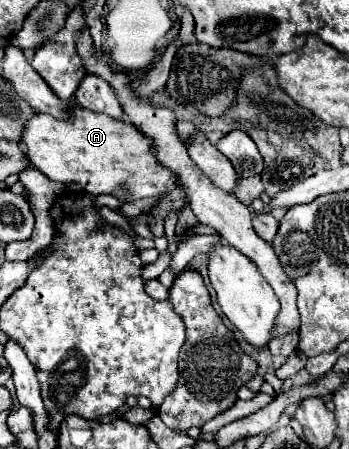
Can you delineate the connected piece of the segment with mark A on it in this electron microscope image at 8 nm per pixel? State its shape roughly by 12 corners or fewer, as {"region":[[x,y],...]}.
{"region":[[84,108],[36,114],[22,142],[56,182],[120,202],[172,170],[134,124]]}

